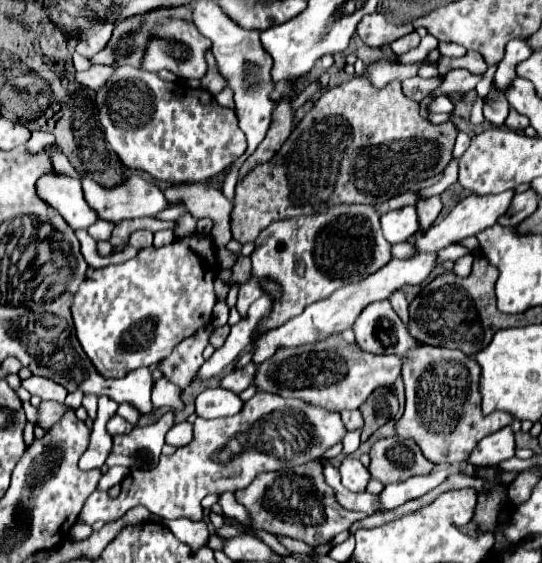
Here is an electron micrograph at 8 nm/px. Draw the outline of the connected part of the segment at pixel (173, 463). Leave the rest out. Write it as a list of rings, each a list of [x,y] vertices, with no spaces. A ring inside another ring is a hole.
[[[256,393],[250,401],[242,405],[242,413],[236,413],[232,417],[222,417],[222,419],[200,419],[198,417],[194,421],[194,439],[188,445],[176,449],[174,455],[160,457],[160,463],[154,469],[132,471],[122,481],[122,491],[116,499],[110,499],[108,493],[104,491],[94,491],[86,499],[78,521],[86,525],[92,525],[96,521],[104,521],[104,523],[116,521],[128,509],[136,505],[144,505],[152,515],[160,519],[188,517],[188,519],[200,521],[202,519],[200,501],[208,493],[224,493],[224,491],[234,493],[250,485],[254,481],[254,475],[262,471],[278,471],[282,467],[294,467],[294,465],[302,465],[308,461],[318,461],[320,455],[334,443],[340,443],[344,435],[346,435],[346,429],[342,425],[340,413],[330,413],[322,407],[312,407],[300,399],[282,399],[270,393]]]

